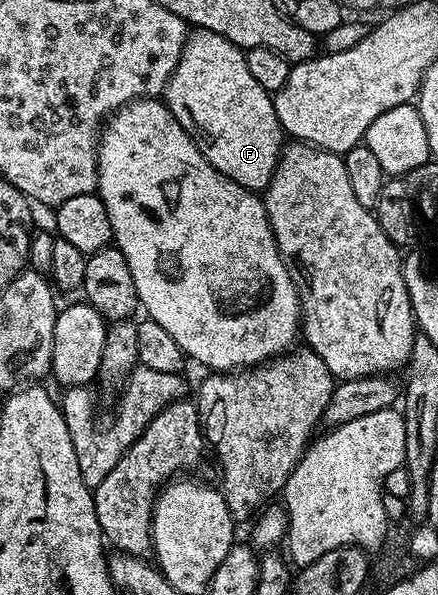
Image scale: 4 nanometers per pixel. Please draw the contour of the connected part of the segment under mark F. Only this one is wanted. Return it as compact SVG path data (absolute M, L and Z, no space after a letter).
M201 28L192 31L174 72L167 79L165 103L173 118L181 122L189 138L193 138L204 158L221 170L221 174L233 178L233 182L246 188L266 189L285 147L285 133L279 125L272 93L266 92L253 78L253 74L249 74L244 49L229 42L229 38L221 38L221 34L213 34L213 30Z

